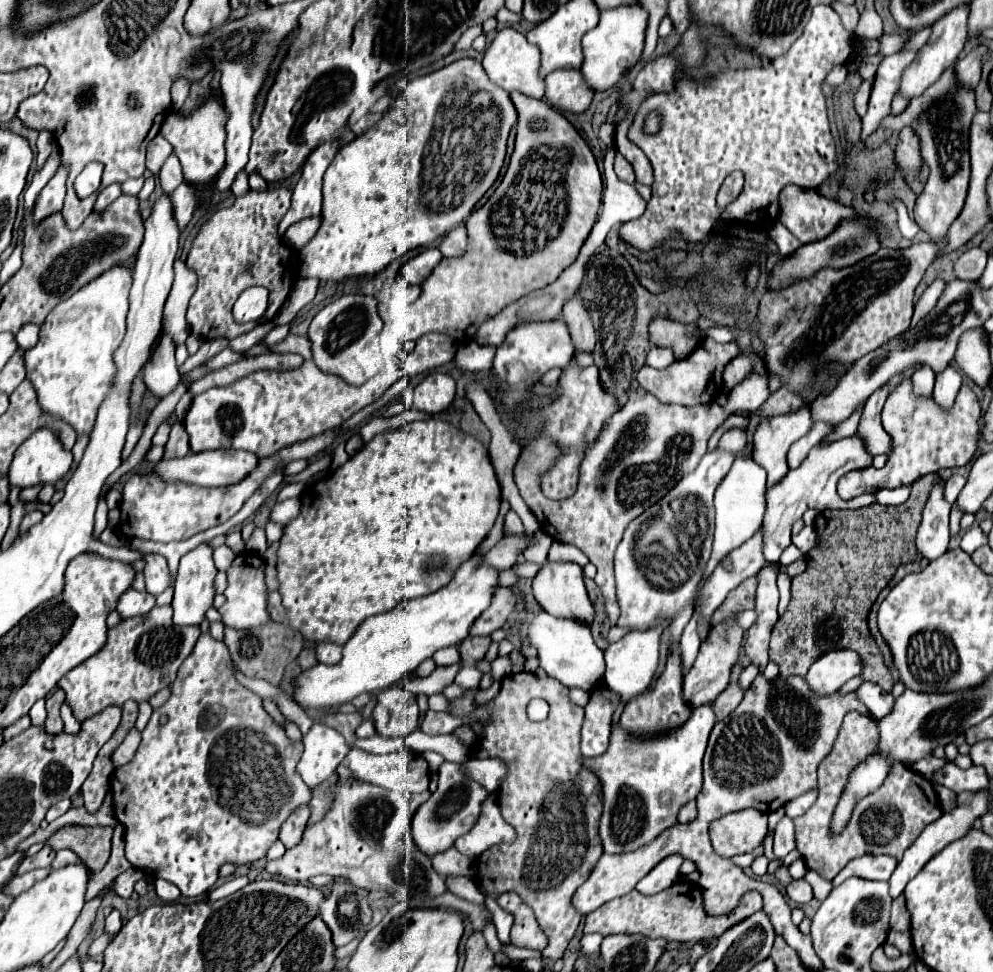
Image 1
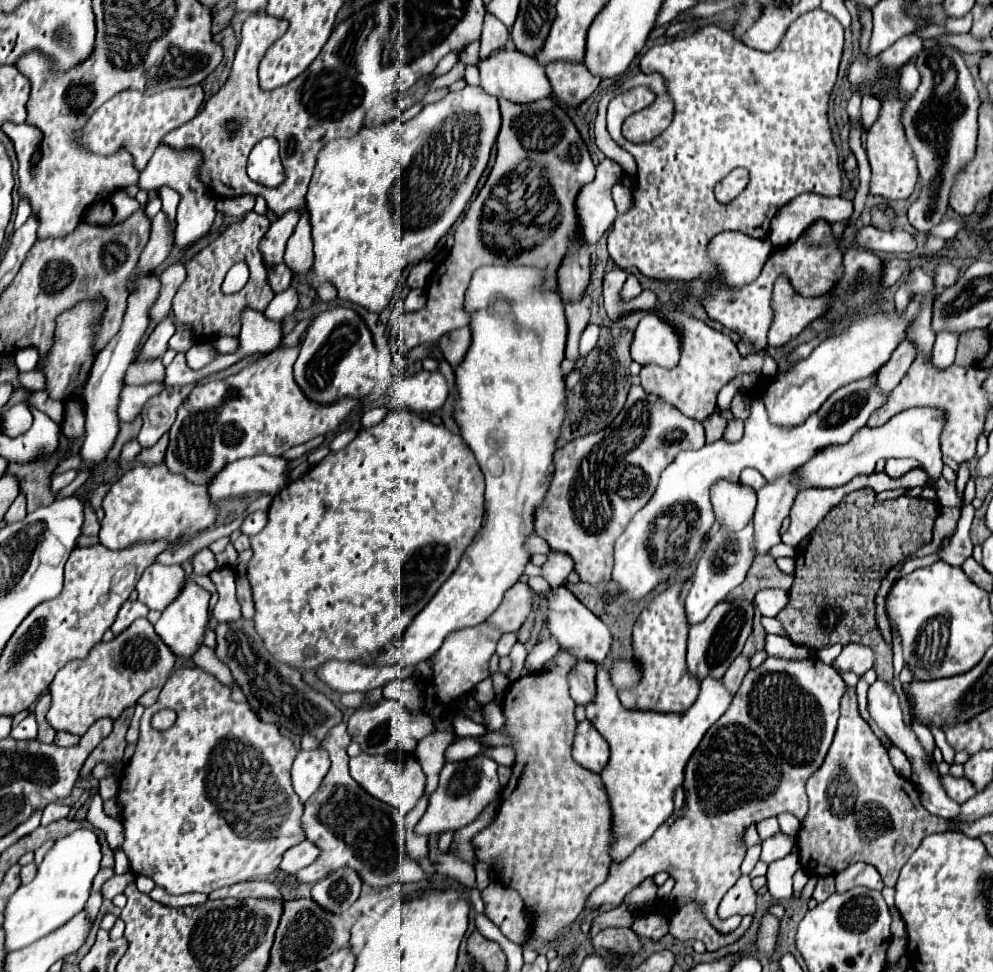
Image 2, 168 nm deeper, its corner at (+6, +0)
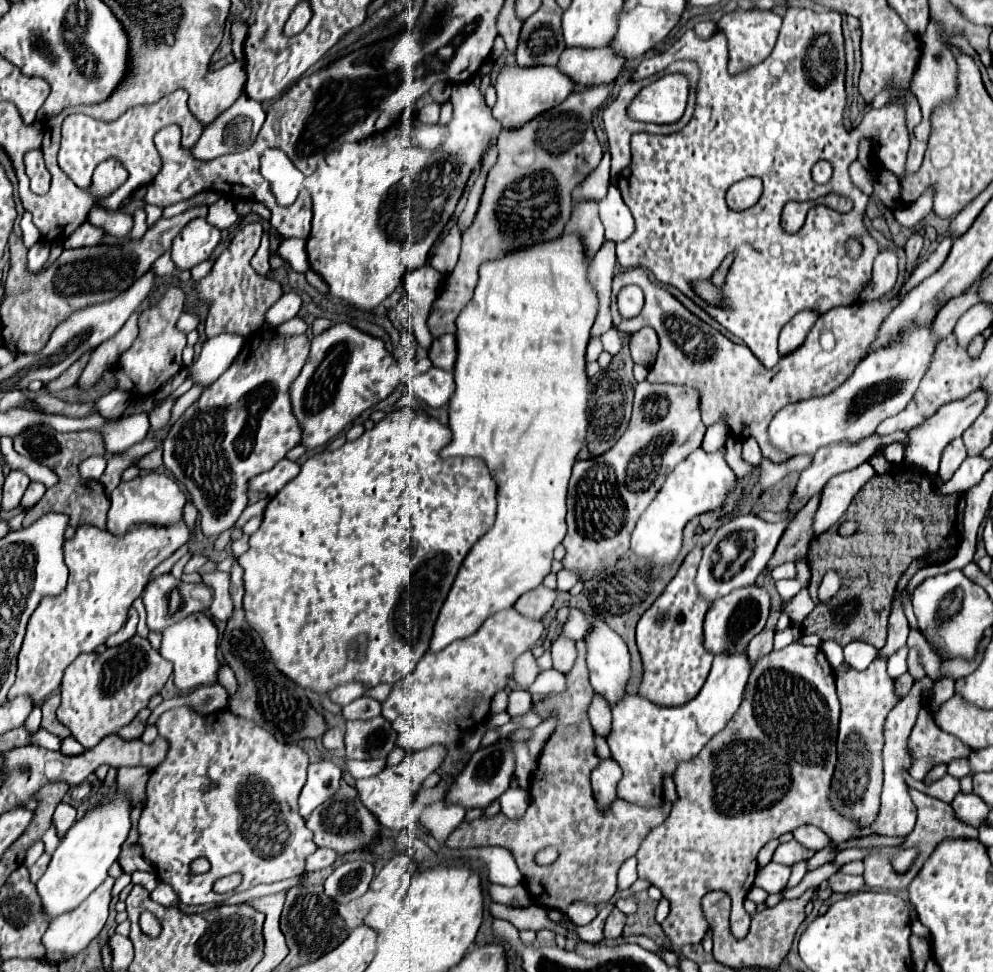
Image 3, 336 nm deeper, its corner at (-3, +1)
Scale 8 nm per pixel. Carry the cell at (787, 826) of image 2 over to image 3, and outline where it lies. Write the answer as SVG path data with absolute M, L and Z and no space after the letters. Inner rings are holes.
M801 826L793 832L795 840L807 848L815 848L815 850L821 850L829 844L829 838L827 834L823 834L817 826Z

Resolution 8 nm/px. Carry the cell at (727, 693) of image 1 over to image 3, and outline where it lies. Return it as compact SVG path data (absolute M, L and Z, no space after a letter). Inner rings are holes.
M763 630L761 634L757 634L749 646L747 646L747 654L749 654L749 660L755 664L757 658L769 654L773 650L773 636L775 636L775 630Z

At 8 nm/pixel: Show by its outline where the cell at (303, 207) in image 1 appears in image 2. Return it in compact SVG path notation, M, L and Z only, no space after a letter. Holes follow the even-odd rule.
M286 211L282 217L276 217L276 221L270 225L266 235L260 241L260 253L266 261L266 265L278 265L284 261L284 251L286 251L286 241L292 235L296 223L300 219L300 211Z

